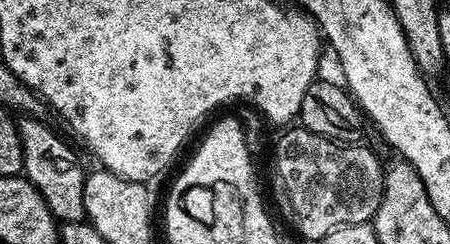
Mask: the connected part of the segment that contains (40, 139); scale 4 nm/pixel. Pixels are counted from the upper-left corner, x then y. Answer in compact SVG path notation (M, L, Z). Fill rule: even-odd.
M22 116L16 122L19 139L22 141L23 175L33 184L35 191L43 195L43 201L58 222L86 220L83 207L83 187L87 169L81 166L77 153L40 117Z

